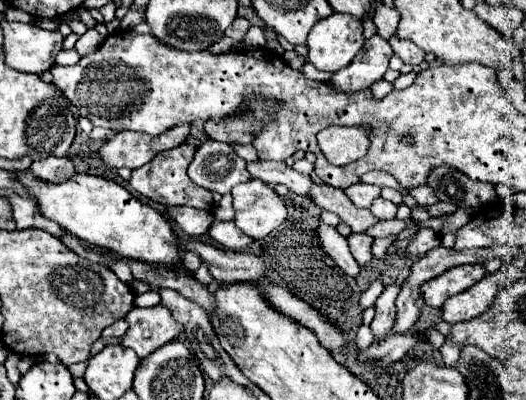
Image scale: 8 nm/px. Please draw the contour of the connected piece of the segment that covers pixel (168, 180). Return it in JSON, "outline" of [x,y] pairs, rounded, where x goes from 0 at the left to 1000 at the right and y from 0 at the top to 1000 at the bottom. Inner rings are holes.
{"outline":[[[340,360],[329,375],[314,375],[302,380],[287,405],[279,405],[276,415],[253,425],[253,440],[245,450],[245,460],[272,485],[276,495],[314,510],[314,515],[367,515],[375,525],[390,525],[390,530],[405,530],[405,495],[397,475],[386,475],[382,465],[375,465],[359,440],[356,440],[356,415],[363,405],[371,385],[371,365],[367,360]]]}

